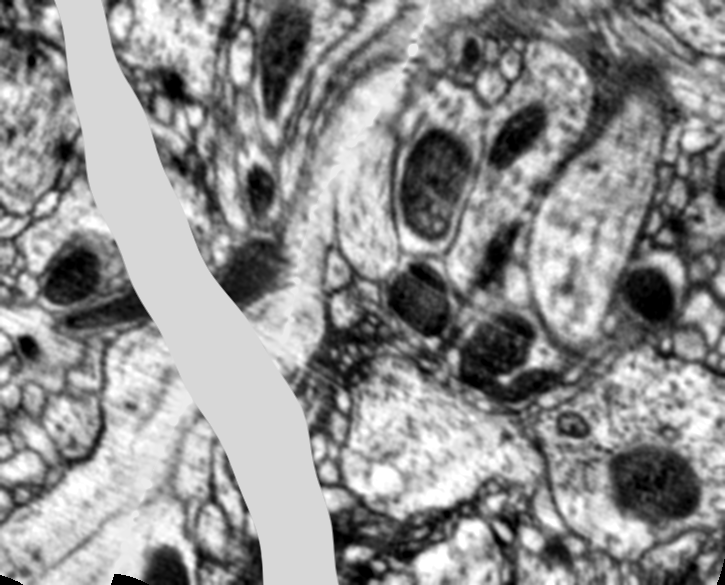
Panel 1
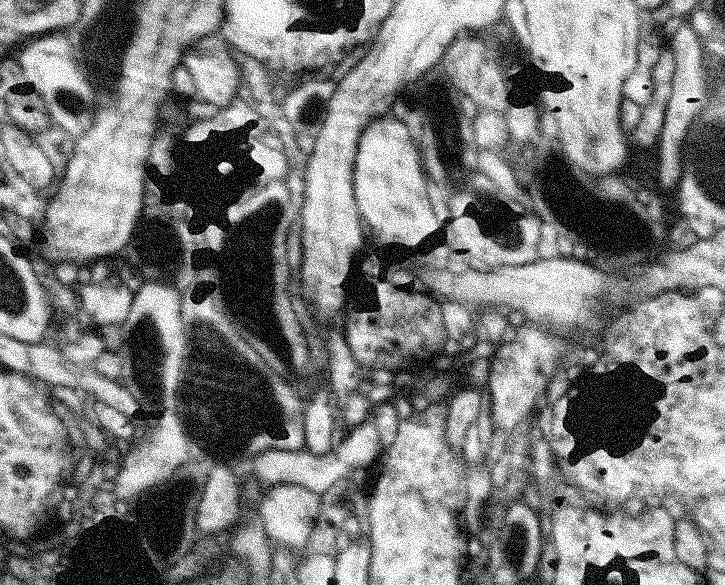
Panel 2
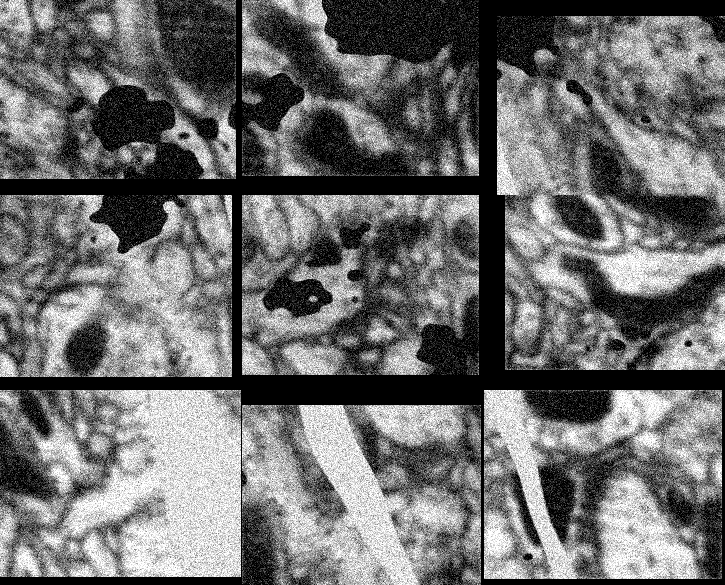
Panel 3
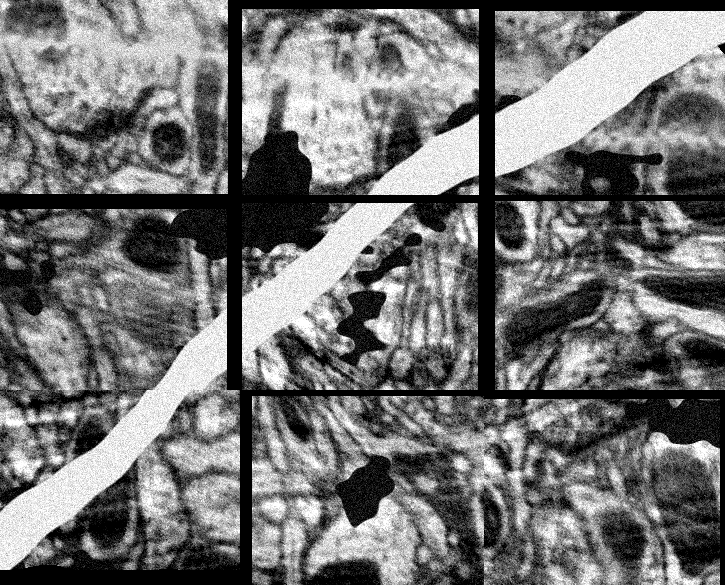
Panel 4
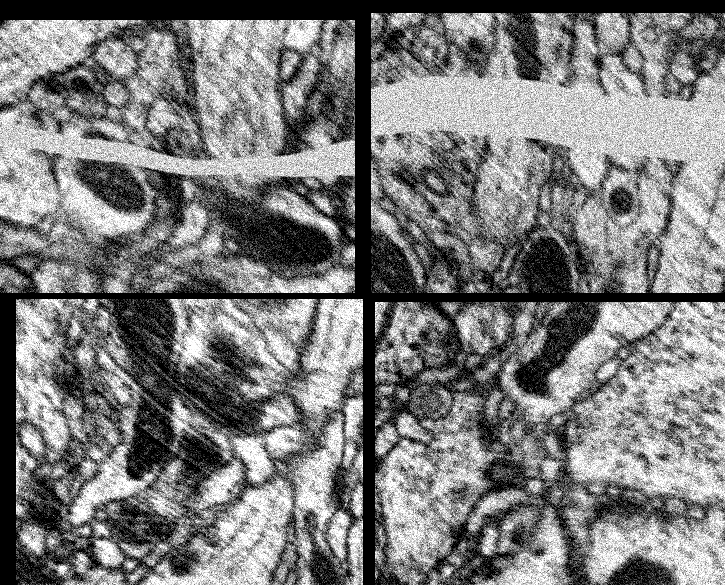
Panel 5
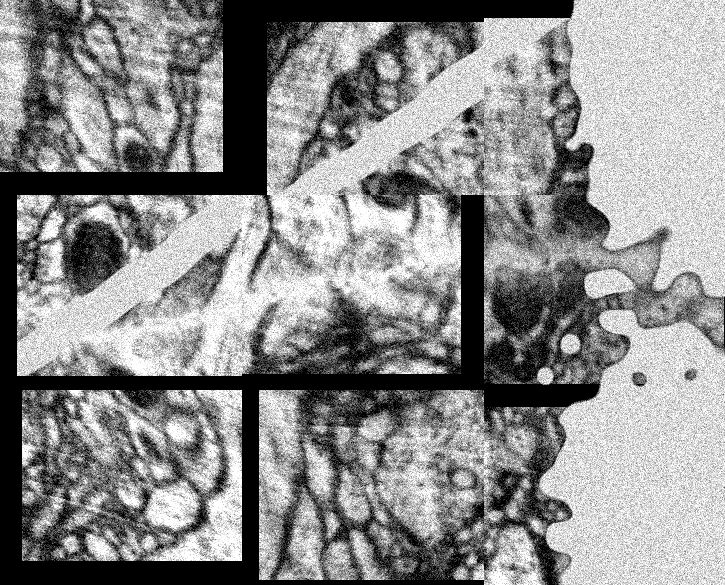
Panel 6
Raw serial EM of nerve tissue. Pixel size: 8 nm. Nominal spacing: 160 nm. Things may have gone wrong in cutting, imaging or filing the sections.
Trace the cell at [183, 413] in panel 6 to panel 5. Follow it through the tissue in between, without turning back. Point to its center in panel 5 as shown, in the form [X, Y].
[250, 447]

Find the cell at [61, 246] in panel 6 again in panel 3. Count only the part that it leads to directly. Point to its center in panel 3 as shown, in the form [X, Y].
[317, 361]

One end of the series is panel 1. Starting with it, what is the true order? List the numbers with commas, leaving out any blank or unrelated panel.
1, 6, 5, 2, 3, 4

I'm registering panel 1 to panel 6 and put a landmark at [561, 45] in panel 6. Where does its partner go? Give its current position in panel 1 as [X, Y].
[691, 106]

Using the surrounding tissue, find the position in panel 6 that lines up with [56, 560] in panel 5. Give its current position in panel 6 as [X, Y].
[42, 547]

